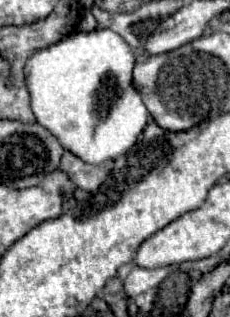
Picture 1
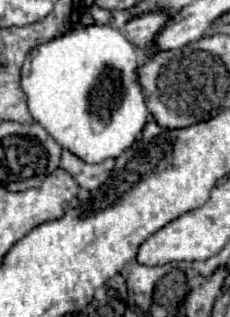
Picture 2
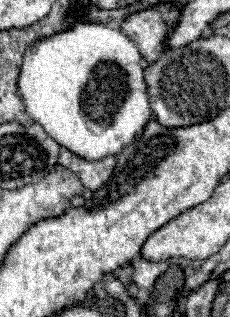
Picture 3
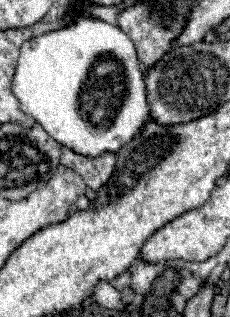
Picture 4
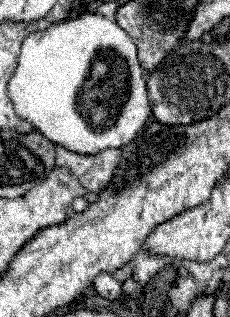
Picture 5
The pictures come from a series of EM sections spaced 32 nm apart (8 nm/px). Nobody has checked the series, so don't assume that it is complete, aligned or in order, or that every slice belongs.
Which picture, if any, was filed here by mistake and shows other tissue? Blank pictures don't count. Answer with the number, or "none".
none

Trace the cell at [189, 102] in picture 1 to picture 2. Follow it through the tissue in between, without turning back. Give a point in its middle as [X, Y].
[182, 87]

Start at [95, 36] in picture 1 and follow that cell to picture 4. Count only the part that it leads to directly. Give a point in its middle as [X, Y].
[81, 86]

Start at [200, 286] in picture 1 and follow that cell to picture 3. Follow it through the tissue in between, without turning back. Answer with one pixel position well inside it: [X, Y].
[198, 304]

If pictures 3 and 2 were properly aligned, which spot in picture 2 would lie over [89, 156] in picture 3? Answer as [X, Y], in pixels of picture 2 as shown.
[89, 157]

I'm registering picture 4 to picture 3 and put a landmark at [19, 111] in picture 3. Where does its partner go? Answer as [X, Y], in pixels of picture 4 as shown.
[19, 108]

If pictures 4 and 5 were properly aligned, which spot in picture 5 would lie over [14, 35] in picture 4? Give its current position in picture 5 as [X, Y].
[19, 31]

